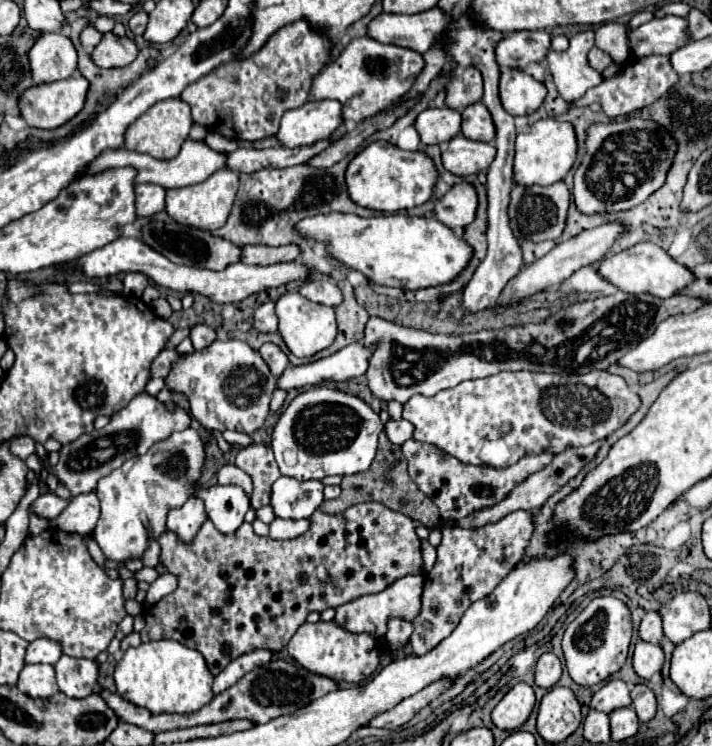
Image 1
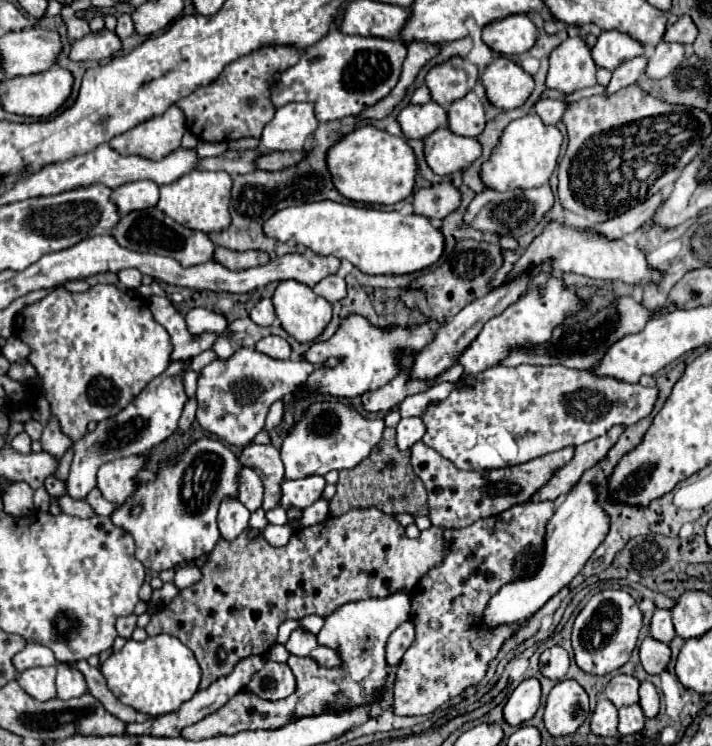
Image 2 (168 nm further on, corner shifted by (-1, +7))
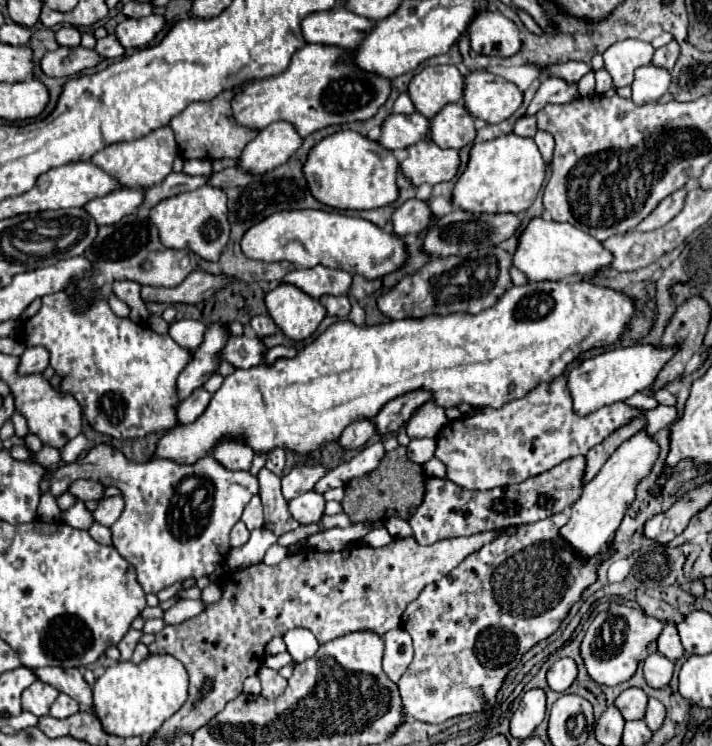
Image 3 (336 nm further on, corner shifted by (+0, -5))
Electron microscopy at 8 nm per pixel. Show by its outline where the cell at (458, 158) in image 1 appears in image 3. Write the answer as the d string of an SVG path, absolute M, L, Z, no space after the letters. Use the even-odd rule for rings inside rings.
M422 140L408 148L410 156L400 164L400 172L408 174L414 186L422 182L438 184L452 180L460 166L458 150L440 148L432 140Z

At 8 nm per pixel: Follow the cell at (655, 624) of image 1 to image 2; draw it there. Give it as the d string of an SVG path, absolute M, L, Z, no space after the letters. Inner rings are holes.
M655 610L653 618L651 618L651 636L665 644L669 644L677 636L669 610Z

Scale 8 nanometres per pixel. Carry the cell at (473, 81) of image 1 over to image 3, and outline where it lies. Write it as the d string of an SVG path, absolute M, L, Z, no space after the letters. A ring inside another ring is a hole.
M426 66L412 78L408 94L416 112L432 120L446 104L464 98L464 76L456 66Z

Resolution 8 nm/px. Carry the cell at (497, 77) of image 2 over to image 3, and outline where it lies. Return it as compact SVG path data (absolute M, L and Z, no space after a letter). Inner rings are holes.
M476 70L466 76L464 104L472 116L488 124L510 118L520 108L522 98L516 84L488 70Z

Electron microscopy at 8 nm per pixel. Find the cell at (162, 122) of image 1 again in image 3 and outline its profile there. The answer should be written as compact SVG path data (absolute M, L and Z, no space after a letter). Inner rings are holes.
M164 126L138 140L106 146L102 152L92 156L92 162L98 164L102 170L110 172L112 176L118 176L122 184L130 184L130 188L136 188L138 184L146 186L160 184L172 172L172 162L176 156L178 156L178 144L174 140L174 132L170 126Z

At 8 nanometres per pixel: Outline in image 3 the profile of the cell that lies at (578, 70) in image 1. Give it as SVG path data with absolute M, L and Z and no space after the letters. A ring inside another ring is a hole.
M544 76L534 100L530 102L530 106L526 110L526 114L536 114L540 108L544 108L550 102L568 104L568 102L574 102L578 98L580 98L580 92L578 92L576 82L566 82L558 76Z

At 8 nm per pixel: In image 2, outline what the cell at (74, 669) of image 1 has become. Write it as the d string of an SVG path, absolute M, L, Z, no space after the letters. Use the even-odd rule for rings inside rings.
M57 664L57 698L71 700L79 698L87 692L87 684L75 668L69 668L67 664Z

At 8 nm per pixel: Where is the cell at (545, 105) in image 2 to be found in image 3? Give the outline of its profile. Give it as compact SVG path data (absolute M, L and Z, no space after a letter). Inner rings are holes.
M538 130L538 134L534 136L534 142L536 142L536 146L540 148L542 158L546 160L546 164L550 164L550 160L552 160L552 150L554 150L554 138L550 136L550 132Z

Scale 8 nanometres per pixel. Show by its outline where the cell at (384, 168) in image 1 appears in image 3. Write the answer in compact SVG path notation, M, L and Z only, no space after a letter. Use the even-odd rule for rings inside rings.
M342 130L320 140L310 150L304 172L310 192L314 192L314 198L322 204L338 210L372 210L398 200L398 166L392 150L354 130Z

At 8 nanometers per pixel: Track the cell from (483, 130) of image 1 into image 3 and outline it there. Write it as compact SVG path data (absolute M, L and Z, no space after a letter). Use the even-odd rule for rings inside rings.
M454 102L444 106L430 120L430 136L440 148L460 150L472 144L476 138L476 128L474 128L474 118L466 110L464 102Z

